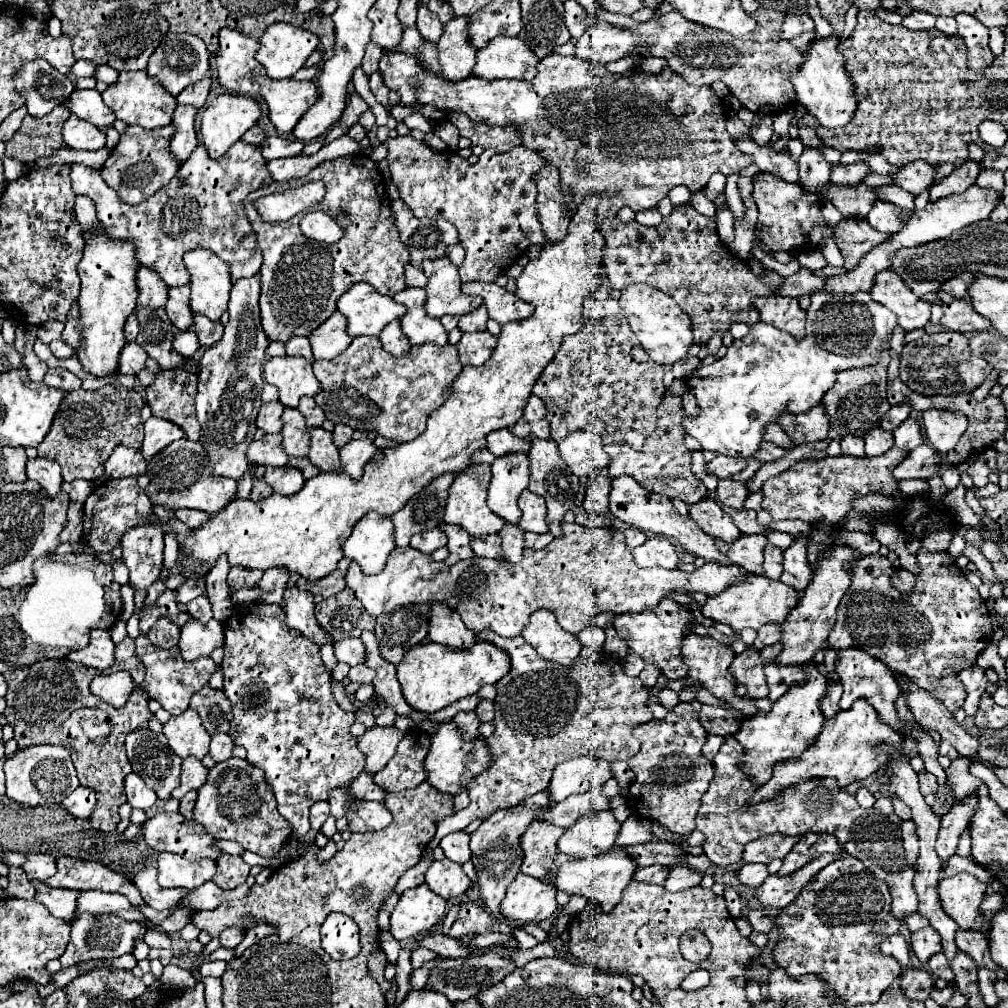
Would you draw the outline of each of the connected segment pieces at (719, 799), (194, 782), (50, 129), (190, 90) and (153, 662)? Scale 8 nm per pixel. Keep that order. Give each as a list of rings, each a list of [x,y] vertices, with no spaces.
[[[725,738],[719,754],[713,758],[715,776],[701,798],[701,808],[697,814],[697,830],[705,834],[705,856],[713,864],[737,864],[741,862],[741,854],[745,844],[765,836],[781,832],[785,836],[801,836],[807,832],[833,834],[835,838],[845,838],[845,852],[855,856],[865,864],[865,868],[877,878],[885,880],[889,892],[893,896],[893,916],[903,920],[907,914],[917,912],[917,894],[913,888],[913,866],[905,862],[905,850],[901,842],[901,828],[895,826],[887,816],[875,810],[863,810],[855,796],[851,796],[845,788],[837,786],[835,780],[809,780],[789,790],[771,802],[761,802],[749,806],[747,800],[757,790],[755,784],[745,778],[745,774],[737,768],[737,760],[743,756],[743,748],[735,738]]]
[[[191,756],[191,758],[185,758],[185,760],[183,760],[183,770],[181,770],[181,784],[179,784],[179,788],[173,790],[171,798],[179,800],[179,798],[183,798],[189,790],[199,790],[199,788],[205,784],[207,774],[209,774],[209,770],[201,764],[201,760],[197,760],[197,758],[193,758],[193,756]]]
[[[65,106],[53,108],[53,112],[43,118],[25,116],[21,128],[5,144],[7,156],[19,158],[23,164],[33,164],[39,156],[53,154],[63,146],[61,128],[67,118],[69,110],[65,110]]]
[[[211,70],[205,74],[205,78],[201,78],[199,82],[193,82],[193,86],[187,86],[179,96],[177,96],[177,104],[191,104],[195,108],[201,108],[207,102],[209,90],[211,90]]]
[[[139,636],[135,642],[137,642],[137,656],[141,658],[141,662],[147,668],[145,682],[143,682],[145,692],[151,698],[159,700],[163,704],[163,708],[167,712],[171,712],[173,716],[185,712],[189,708],[189,698],[195,694],[195,690],[201,690],[201,686],[205,686],[209,682],[211,674],[219,670],[219,666],[213,662],[213,658],[199,658],[197,662],[185,662],[177,648],[169,648],[169,650],[157,648],[149,642],[147,636]]]

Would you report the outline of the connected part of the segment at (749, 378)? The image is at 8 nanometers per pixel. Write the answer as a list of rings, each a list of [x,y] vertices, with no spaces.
[[[815,292],[811,296],[811,308],[807,310],[807,334],[803,340],[795,340],[787,332],[781,332],[765,322],[757,322],[751,326],[745,338],[735,340],[733,346],[729,346],[725,358],[709,366],[701,366],[689,376],[693,380],[691,392],[697,396],[699,402],[699,416],[683,416],[685,432],[697,438],[703,448],[715,450],[723,456],[755,456],[759,450],[759,442],[763,440],[763,426],[767,422],[775,422],[783,410],[795,414],[819,404],[825,392],[833,388],[841,370],[871,366],[875,360],[879,360],[879,354],[883,350],[891,348],[889,338],[895,326],[897,316],[875,302],[867,292]]]

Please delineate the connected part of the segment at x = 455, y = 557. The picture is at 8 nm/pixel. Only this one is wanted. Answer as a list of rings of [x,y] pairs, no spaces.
[[[441,524],[441,528],[443,528],[443,532],[449,538],[449,544],[447,544],[449,558],[445,560],[447,564],[455,564],[459,560],[467,560],[467,558],[475,556],[473,550],[471,550],[471,546],[469,546],[469,542],[473,540],[471,534],[467,534],[459,526],[451,526],[451,524]]]

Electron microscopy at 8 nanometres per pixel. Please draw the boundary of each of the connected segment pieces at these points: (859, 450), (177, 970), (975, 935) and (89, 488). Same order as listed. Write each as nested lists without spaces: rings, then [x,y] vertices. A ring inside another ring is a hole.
[[[847,434],[841,442],[841,452],[843,454],[853,454],[853,456],[861,456],[865,454],[865,442],[861,436],[853,436],[853,434]]]
[[[174,964],[164,967],[162,981],[166,985],[177,986],[176,989],[179,990],[193,988],[196,984],[195,978],[189,971]]]
[[[957,928],[957,948],[969,954],[977,964],[981,964],[985,950],[989,948],[989,942],[979,930],[963,930]]]
[[[75,480],[75,482],[71,482],[71,484],[63,484],[63,492],[67,492],[69,494],[69,498],[71,498],[71,502],[79,502],[79,504],[83,504],[85,502],[85,498],[89,498],[89,494],[95,490],[95,482],[85,482],[85,480]]]

